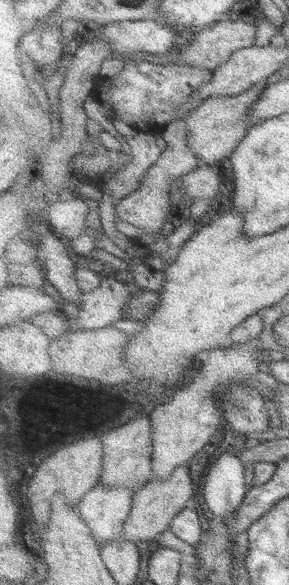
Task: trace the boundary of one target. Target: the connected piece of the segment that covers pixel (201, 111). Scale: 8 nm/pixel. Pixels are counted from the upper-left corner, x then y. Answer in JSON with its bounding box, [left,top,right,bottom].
[187,80,270,167]

